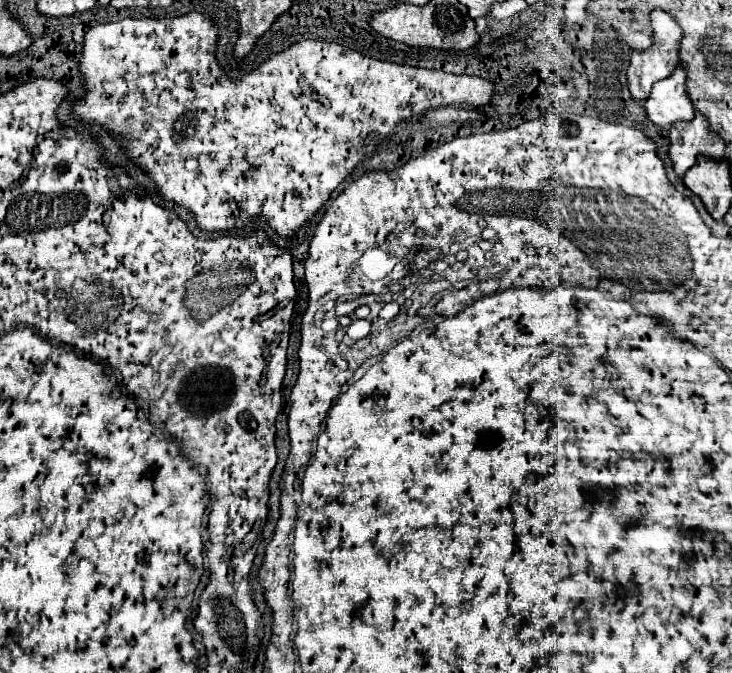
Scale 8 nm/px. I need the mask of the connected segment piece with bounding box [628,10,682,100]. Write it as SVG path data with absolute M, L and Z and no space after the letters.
M652 10L650 20L652 20L650 26L652 26L654 44L648 50L632 52L632 58L630 58L628 86L630 86L630 94L634 96L634 100L646 100L650 96L652 84L670 76L674 72L674 66L678 66L678 46L680 46L680 38L682 38L682 28L664 10Z

